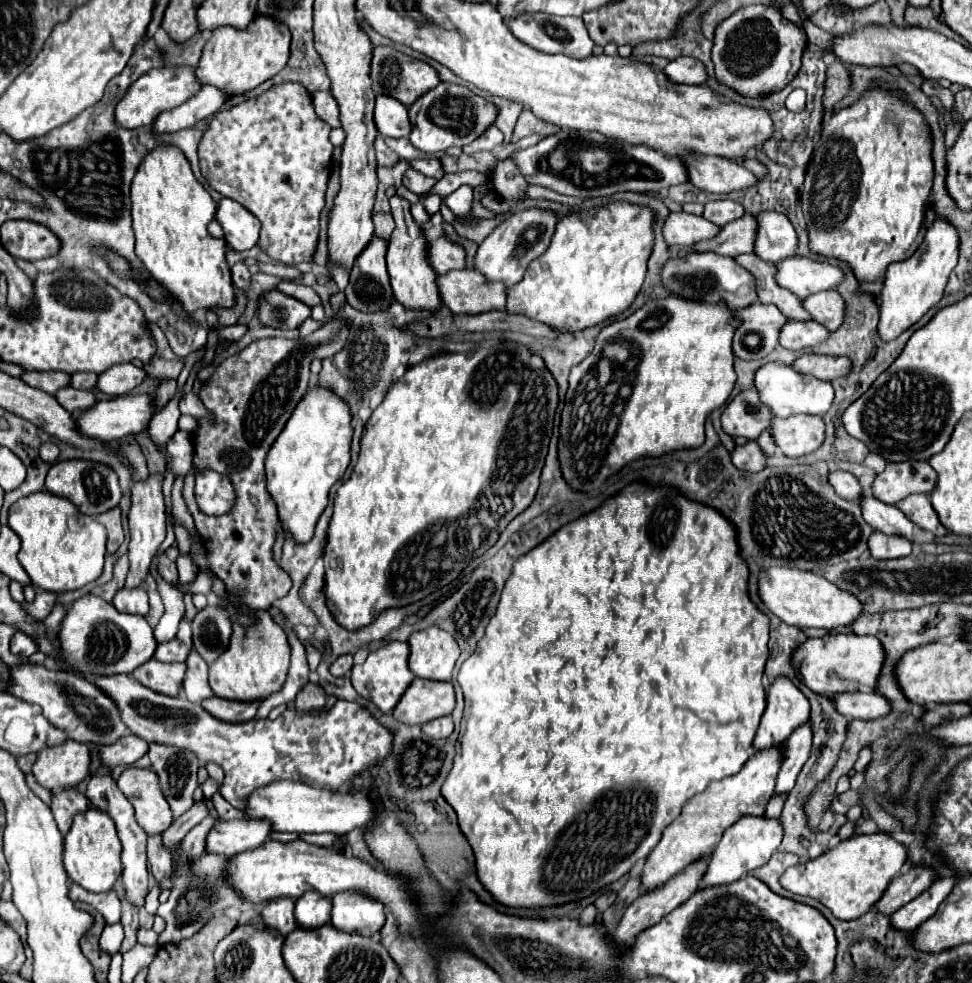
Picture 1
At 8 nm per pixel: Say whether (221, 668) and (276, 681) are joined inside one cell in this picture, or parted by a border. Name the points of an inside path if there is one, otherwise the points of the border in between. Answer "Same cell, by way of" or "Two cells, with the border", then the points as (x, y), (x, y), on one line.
Same cell, by way of (257, 693)

